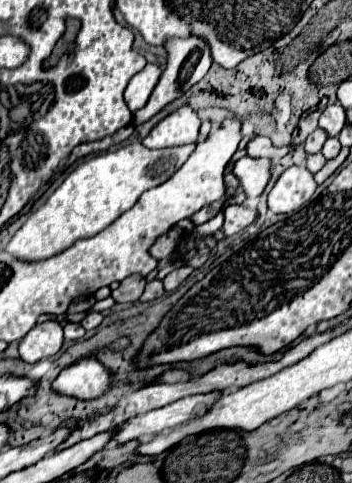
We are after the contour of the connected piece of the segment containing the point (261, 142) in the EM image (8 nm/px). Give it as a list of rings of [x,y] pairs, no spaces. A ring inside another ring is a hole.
[[[257,136],[253,142],[247,144],[247,156],[253,156],[253,158],[259,158],[259,156],[265,156],[265,158],[271,158],[271,160],[279,160],[283,158],[285,154],[293,152],[295,146],[283,146],[283,148],[277,148],[271,144],[269,138],[265,136]]]

